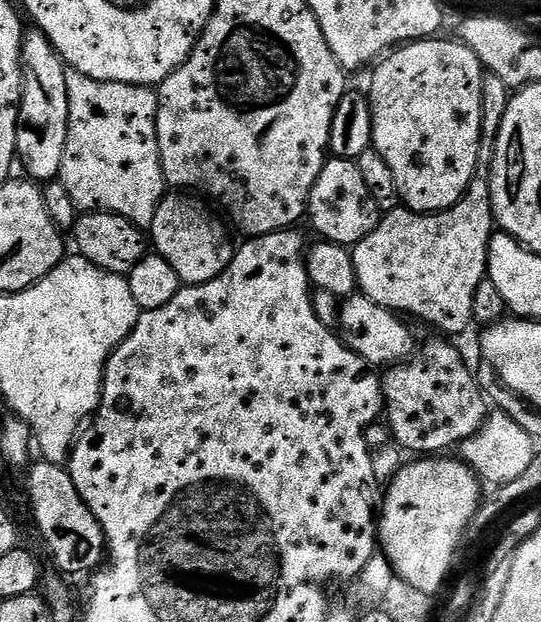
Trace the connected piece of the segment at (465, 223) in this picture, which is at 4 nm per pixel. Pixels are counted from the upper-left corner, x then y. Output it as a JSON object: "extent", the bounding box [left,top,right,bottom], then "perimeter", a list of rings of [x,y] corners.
{"extent":[351,75,512,335],"perimeter":[[[490,75],[484,76],[479,162],[466,195],[452,209],[443,213],[414,213],[412,209],[400,207],[392,213],[383,213],[379,226],[353,246],[351,258],[357,271],[358,292],[362,296],[408,318],[420,317],[436,325],[443,335],[463,333],[473,325],[473,295],[477,295],[477,287],[481,287],[486,278],[489,243],[497,225],[495,214],[491,212],[491,160],[495,158],[495,140],[511,98],[512,94],[504,81]]]}

